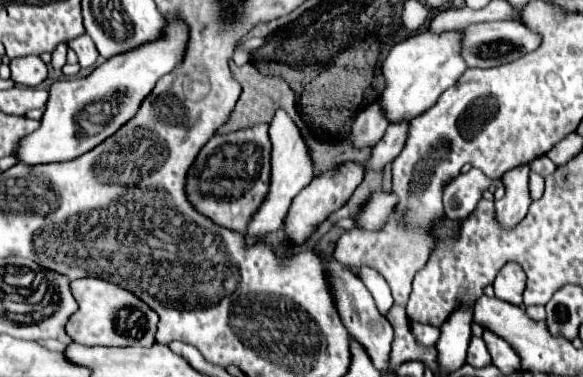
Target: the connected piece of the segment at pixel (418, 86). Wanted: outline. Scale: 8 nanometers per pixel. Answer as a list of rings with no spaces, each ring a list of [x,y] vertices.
[[[447,30],[441,34],[417,32],[391,48],[387,60],[383,62],[387,88],[381,94],[381,104],[389,122],[411,120],[423,114],[459,80],[459,76],[467,70],[465,60],[461,58],[461,34],[463,30]]]

